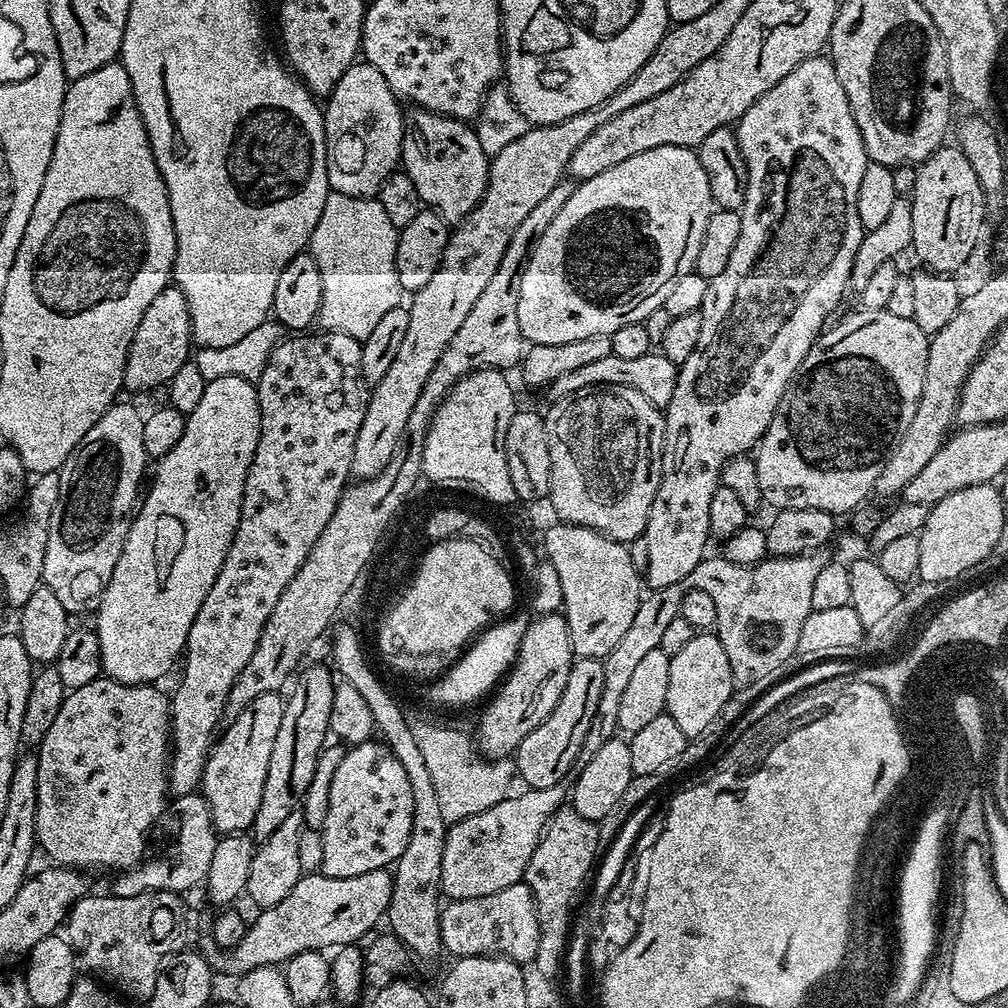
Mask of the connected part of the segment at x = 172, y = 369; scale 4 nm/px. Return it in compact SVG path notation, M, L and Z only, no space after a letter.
M175 286L164 288L162 294L150 302L146 314L142 314L142 322L138 322L138 330L134 330L134 338L126 354L123 387L132 392L163 389L174 378L174 374L178 374L178 370L189 363L188 348L192 347L190 310L186 306L186 298Z

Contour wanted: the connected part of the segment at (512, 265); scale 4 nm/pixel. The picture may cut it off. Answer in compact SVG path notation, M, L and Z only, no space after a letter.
M561 182L554 186L554 190L530 214L526 214L526 219L518 230L510 238L506 246L506 252L502 254L502 260L498 262L498 270L494 278L490 278L486 290L482 290L478 302L474 302L474 307L470 309L470 314L466 314L466 322L458 326L458 332L448 344L448 349L444 351L441 358L444 364L452 364L452 368L460 368L463 376L477 368L499 368L509 370L521 363L526 352L526 341L522 330L518 326L518 298L520 297L520 275L524 273L524 264L528 260L528 253L542 238L546 226L554 222L554 214L562 210L566 198L570 198L573 185L568 182Z

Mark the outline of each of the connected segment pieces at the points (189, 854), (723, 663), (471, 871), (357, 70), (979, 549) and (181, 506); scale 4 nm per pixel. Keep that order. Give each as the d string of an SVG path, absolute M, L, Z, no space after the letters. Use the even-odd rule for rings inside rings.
M199 791L184 792L176 801L169 803L166 808L166 820L172 823L176 831L176 849L173 850L173 860L156 860L153 864L145 863L137 867L136 892L175 892L185 894L195 884L203 885L208 879L210 858L214 858L214 846L218 839L218 833L212 827L212 815L208 809L208 803L204 801Z
M708 630L690 638L690 643L670 658L670 686L666 686L666 711L674 718L674 722L678 722L682 734L690 738L697 736L708 723L718 718L718 712L734 691L731 661L729 649Z
M558 783L549 788L528 788L517 796L516 793L509 795L508 799L498 802L498 806L490 806L490 810L482 810L482 814L462 818L451 825L445 834L445 849L442 850L441 893L449 901L465 900L494 894L498 890L504 890L506 886L521 883L526 866L540 841L540 835L548 827L552 815L565 803L564 787L563 783Z
M357 62L338 78L326 103L322 111L329 189L347 196L375 197L386 178L390 178L401 163L406 119L405 113L400 113L401 101L374 65Z
M991 483L971 484L931 505L924 527L920 529L918 576L926 583L948 584L963 572L980 564L996 548L1004 532L1006 514L1002 510L999 487Z
M214 378L208 381L206 390L202 390L202 399L192 412L187 413L182 438L178 438L178 446L170 450L170 454L159 457L156 468L156 477L152 485L147 485L142 496L142 503L138 511L131 517L126 534L126 542L122 546L122 554L118 554L118 562L110 574L110 582L104 587L100 595L96 612L94 631L100 647L100 667L103 675L109 680L117 680L122 684L150 684L159 681L159 676L164 676L172 668L172 663L177 663L178 657L185 651L190 634L190 626L194 626L194 618L198 610L202 610L202 602L206 602L206 594L210 594L210 586L214 586L214 578L218 578L218 570L222 570L222 562L226 562L226 554L230 550L230 542L238 530L240 511L242 510L242 494L246 486L246 474L254 462L254 454L258 450L260 437L260 403L256 393L256 384L246 378Z

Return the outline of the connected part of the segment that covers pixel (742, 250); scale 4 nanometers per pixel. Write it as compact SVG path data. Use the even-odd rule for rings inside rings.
M827 55L811 56L806 58L806 62L794 66L794 70L790 70L790 74L786 74L786 78L778 82L778 86L770 86L770 90L766 90L762 98L758 98L740 115L734 125L734 131L738 150L744 159L744 205L738 210L742 230L738 230L738 242L734 242L734 250L730 253L730 262L726 262L726 270L722 270L718 278L708 282L706 298L702 298L699 310L702 330L698 333L698 346L694 346L690 358L686 358L686 362L679 365L674 394L668 407L662 412L664 418L662 470L658 494L654 494L654 506L650 506L650 518L646 522L646 530L642 537L646 542L648 559L646 584L652 590L674 586L674 582L682 582L682 578L686 578L686 574L690 574L690 570L694 570L694 566L698 566L701 560L705 559L704 547L707 546L708 540L710 541L710 498L714 498L714 490L721 487L720 475L724 464L728 460L733 460L735 456L751 453L766 434L786 386L794 378L798 366L802 366L802 358L806 358L820 333L825 331L826 325L833 319L832 311L843 302L844 291L850 288L855 254L858 253L866 233L862 226L862 218L858 218L858 185L862 183L862 174L866 174L866 166L870 162L868 151L862 142L862 134L858 130L858 122L854 118L850 102L846 98L846 90L842 90L842 82L838 82L836 68Z

